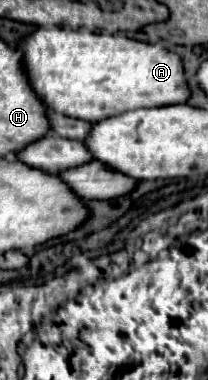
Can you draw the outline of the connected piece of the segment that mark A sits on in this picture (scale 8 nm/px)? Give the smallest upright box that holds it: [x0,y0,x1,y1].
[20,27,192,123]

